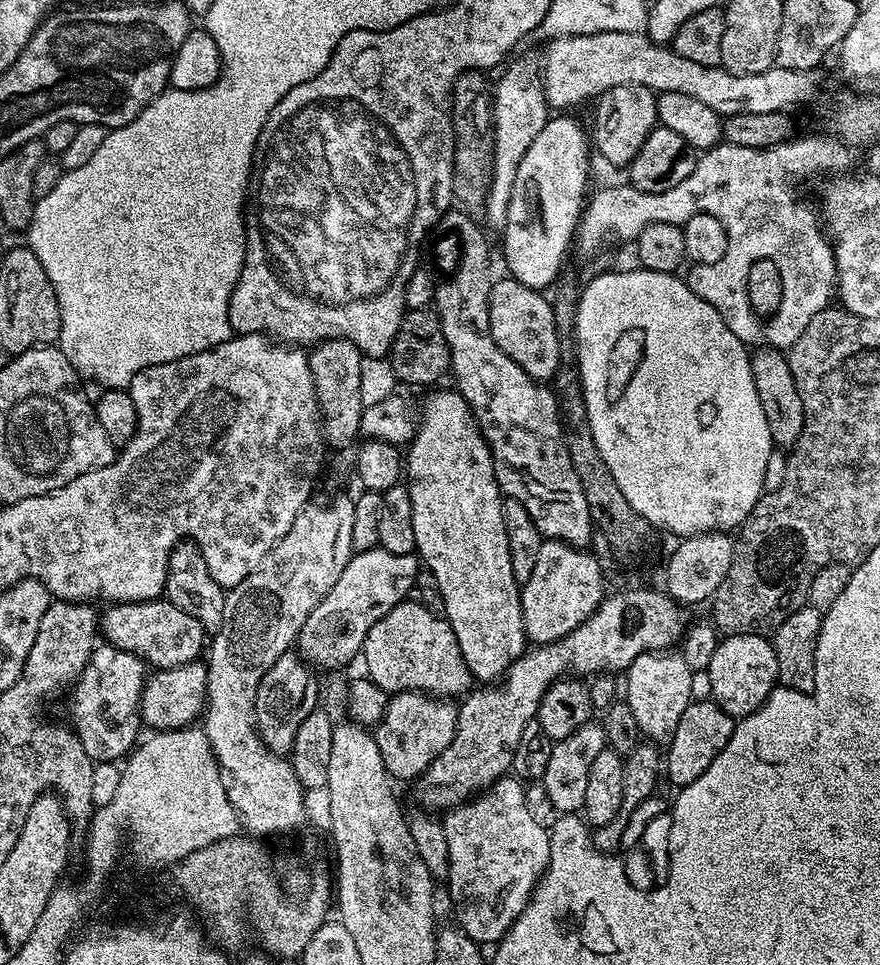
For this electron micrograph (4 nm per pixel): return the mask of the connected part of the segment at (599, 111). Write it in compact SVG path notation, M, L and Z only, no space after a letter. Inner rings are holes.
M644 85L614 86L598 97L594 104L596 117L592 120L590 140L606 163L621 166L632 163L638 150L642 150L642 142L646 142L653 128L657 127L656 98L657 93Z

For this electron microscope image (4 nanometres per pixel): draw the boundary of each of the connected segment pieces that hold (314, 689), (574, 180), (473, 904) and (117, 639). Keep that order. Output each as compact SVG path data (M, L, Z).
M292 650L283 652L278 662L266 670L256 691L256 728L271 752L288 756L294 746L294 738L298 735L298 726L306 722L306 714L317 711L322 684L319 679L316 681L315 675L317 673L308 661Z
M556 114L549 118L546 122L546 126L542 126L538 138L534 138L534 142L530 142L530 150L526 150L526 158L522 158L521 164L518 165L518 174L514 174L514 190L510 190L510 210L508 211L508 218L502 229L502 235L504 235L504 260L508 263L507 275L513 280L522 282L522 286L530 286L537 290L551 289L553 285L557 283L558 277L556 277L556 275L559 274L560 267L564 264L564 255L567 254L568 248L570 252L570 249L573 247L576 227L580 222L580 213L584 210L586 193L589 191L588 148L590 152L590 140L586 135L585 129L584 132L580 129L579 122L571 120L571 118L566 115L568 114Z
M505 774L493 782L491 788L475 795L471 800L456 805L443 817L446 842L450 846L450 870L446 889L453 902L455 923L460 931L481 946L495 945L504 939L510 926L528 905L544 871L552 851L548 841L549 829L536 821L534 813L528 809L524 797L525 785L515 775Z
M166 598L139 600L133 604L116 602L105 608L108 609L102 612L98 620L99 635L115 648L134 653L153 669L197 663L205 651L206 633L198 618L190 618L186 610L178 610L178 606Z

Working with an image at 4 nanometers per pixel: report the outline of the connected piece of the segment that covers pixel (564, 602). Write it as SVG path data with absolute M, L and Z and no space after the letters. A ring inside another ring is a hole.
M549 539L538 550L534 570L520 589L524 634L533 645L553 644L568 636L603 602L606 572L590 553L561 540Z

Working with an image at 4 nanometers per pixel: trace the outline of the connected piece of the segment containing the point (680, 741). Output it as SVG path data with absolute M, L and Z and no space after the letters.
M693 699L683 711L672 739L666 744L662 768L667 780L669 778L672 783L676 784L677 789L682 789L690 782L694 782L694 778L702 778L702 774L706 774L706 766L710 766L710 762L714 762L718 754L722 754L726 742L730 742L730 734L735 731L736 720L730 714L726 714L726 710L718 707L715 700Z

